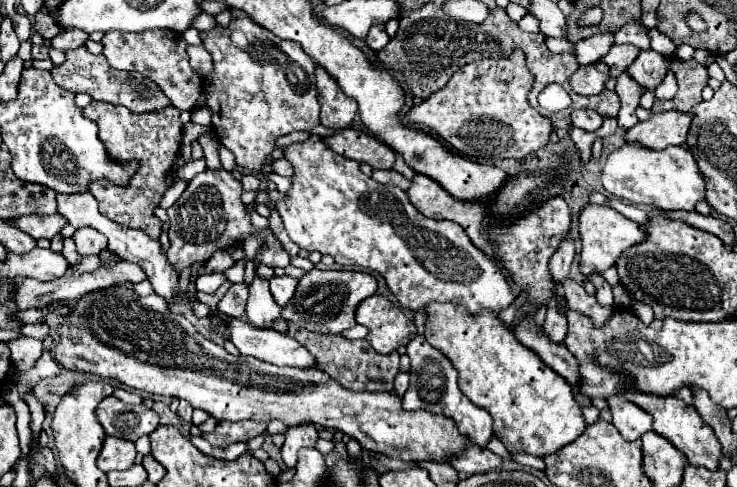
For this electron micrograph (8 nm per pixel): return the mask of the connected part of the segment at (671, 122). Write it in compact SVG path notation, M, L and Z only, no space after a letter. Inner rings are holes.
M666 111L652 115L648 121L638 121L626 131L626 143L638 143L648 149L666 149L668 145L682 145L690 127L690 113Z

